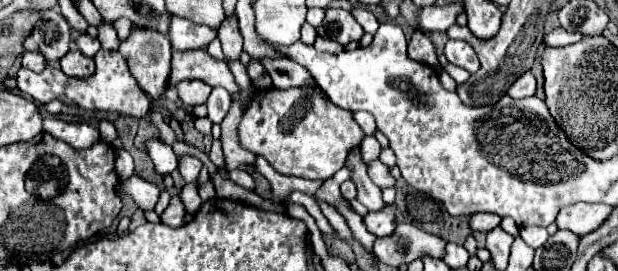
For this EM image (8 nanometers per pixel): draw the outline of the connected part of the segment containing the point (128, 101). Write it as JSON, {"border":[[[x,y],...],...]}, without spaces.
{"border":[[[98,51],[96,59],[96,73],[86,77],[86,79],[74,79],[62,73],[62,69],[58,65],[48,65],[42,73],[34,73],[28,69],[20,69],[18,71],[18,89],[32,97],[38,103],[48,103],[48,101],[62,101],[64,105],[78,105],[82,109],[90,109],[90,111],[106,111],[106,113],[118,113],[122,117],[128,119],[142,119],[148,115],[150,111],[150,99],[146,97],[146,93],[142,89],[138,89],[136,79],[130,75],[128,65],[124,61],[124,57],[114,51]]]}

